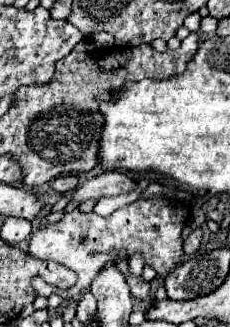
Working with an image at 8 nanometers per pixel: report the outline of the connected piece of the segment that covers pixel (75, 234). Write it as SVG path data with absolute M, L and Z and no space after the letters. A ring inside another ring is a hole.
M139 198L133 204L127 204L115 210L111 216L99 216L95 212L67 212L61 222L47 224L31 234L29 254L39 260L59 262L77 274L75 286L61 290L55 288L41 278L33 280L33 288L39 296L59 294L61 298L79 298L91 284L91 280L99 274L99 268L107 264L107 260L115 262L119 256L131 256L141 252L145 256L145 264L153 266L159 276L167 276L183 258L183 240L181 232L191 222L191 210L185 206L175 206L169 198Z

